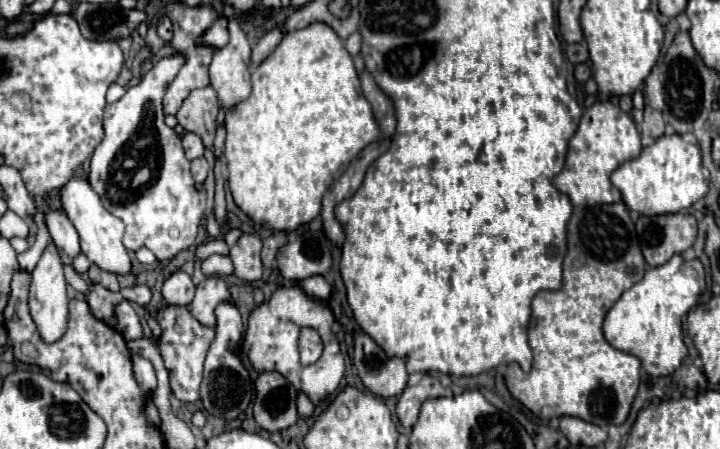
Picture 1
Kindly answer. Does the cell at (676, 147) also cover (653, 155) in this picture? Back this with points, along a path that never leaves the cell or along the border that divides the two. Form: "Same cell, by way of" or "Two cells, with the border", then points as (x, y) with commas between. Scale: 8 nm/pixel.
Same cell, by way of (674, 146)

